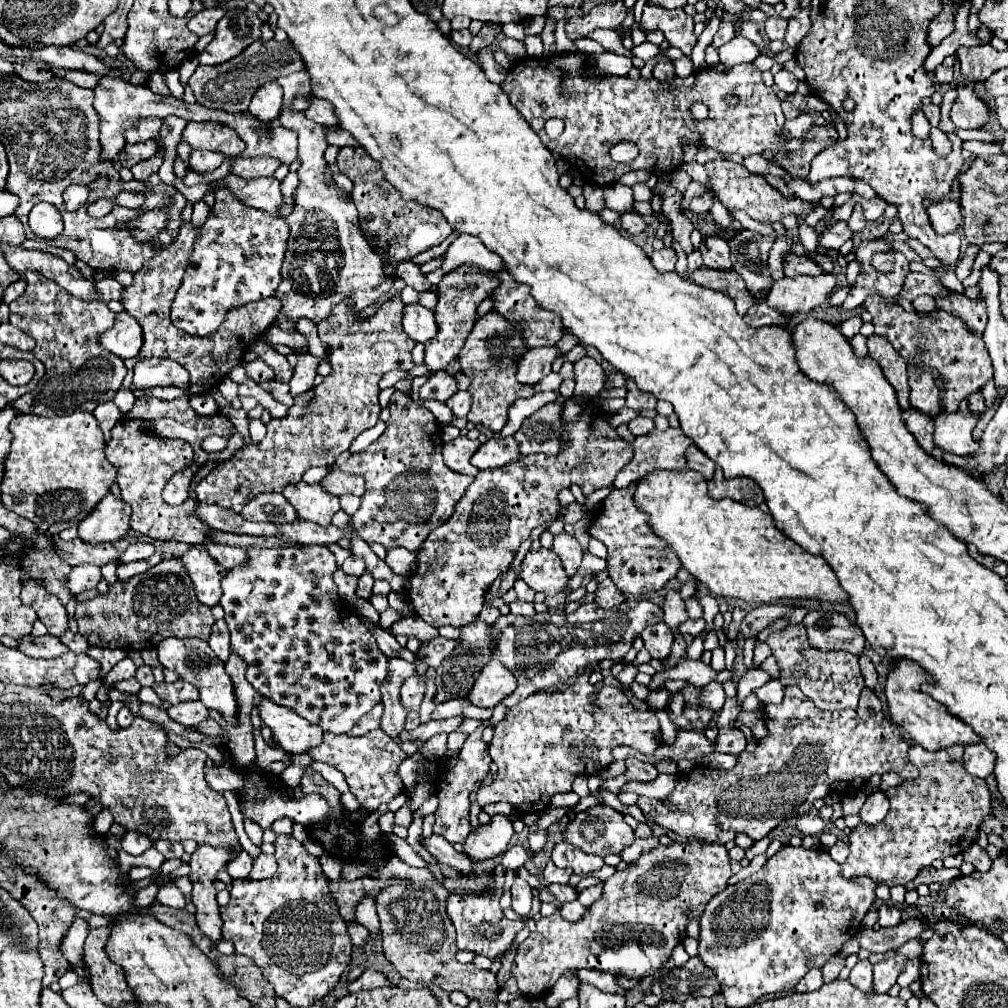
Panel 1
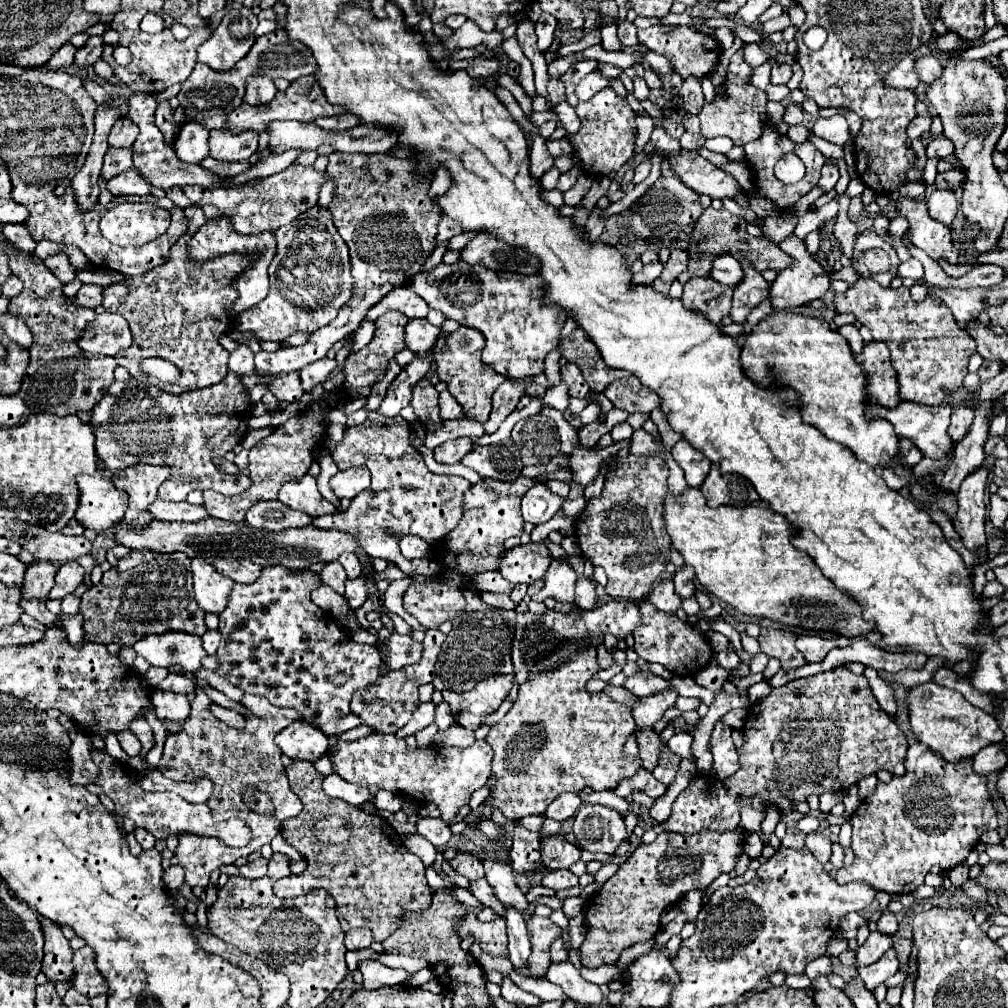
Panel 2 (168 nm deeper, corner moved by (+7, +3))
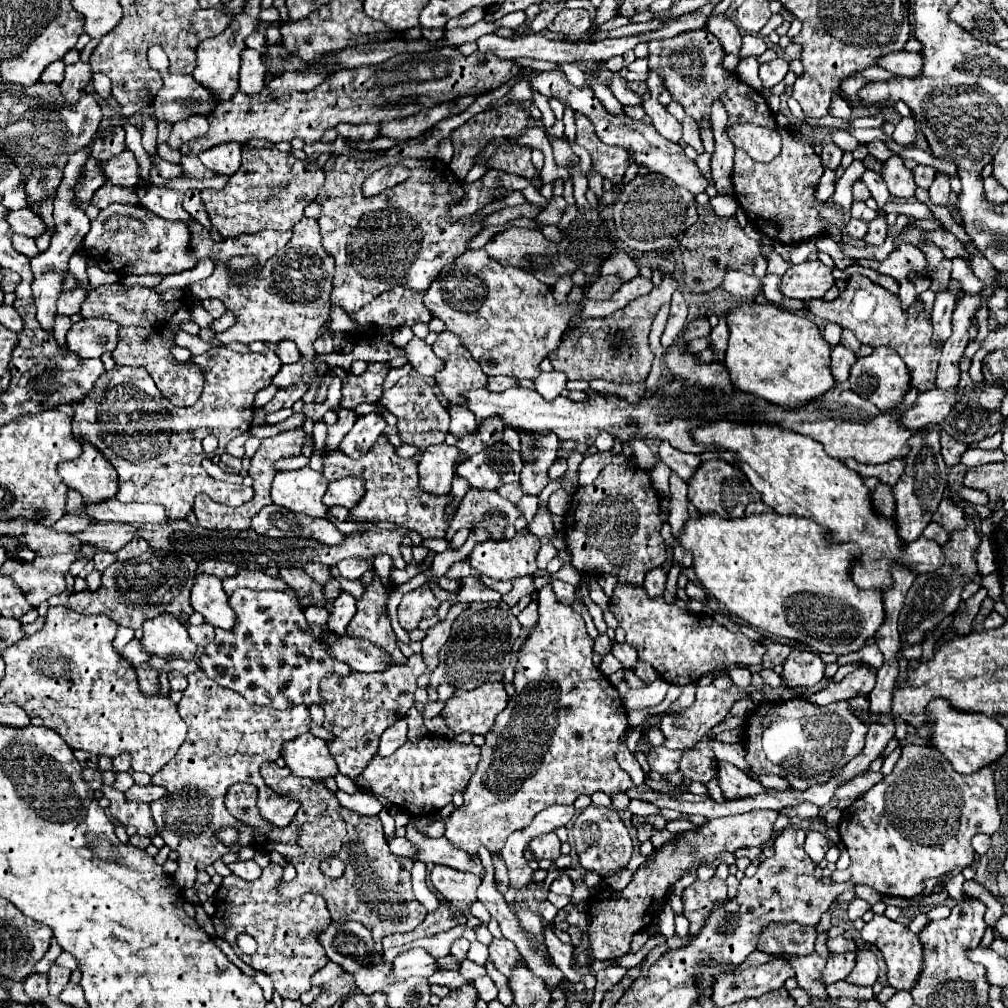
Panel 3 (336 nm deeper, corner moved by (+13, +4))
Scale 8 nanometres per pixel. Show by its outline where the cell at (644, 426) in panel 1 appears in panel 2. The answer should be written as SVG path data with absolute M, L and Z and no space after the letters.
M627 422L617 424L617 426L613 426L613 430L611 430L611 438L613 438L613 442L629 440L629 438L631 438L631 434L633 434L633 428L631 428Z

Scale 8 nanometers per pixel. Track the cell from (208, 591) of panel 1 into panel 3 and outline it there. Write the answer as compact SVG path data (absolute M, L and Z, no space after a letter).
M197 575L191 589L191 607L205 617L207 623L221 629L233 629L235 613L229 605L229 595L215 575Z

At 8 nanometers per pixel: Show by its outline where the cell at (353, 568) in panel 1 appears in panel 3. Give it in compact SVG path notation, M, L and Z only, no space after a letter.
M345 559L337 565L341 577L345 577L345 579L359 579L369 567L371 567L371 563L365 559Z

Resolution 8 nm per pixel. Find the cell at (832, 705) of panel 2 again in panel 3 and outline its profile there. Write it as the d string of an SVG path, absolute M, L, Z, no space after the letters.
M857 695L857 699L843 699L841 703L829 703L825 707L817 707L801 697L781 703L761 703L747 715L745 725L745 761L749 765L749 773L755 777L769 773L781 775L783 779L789 779L789 785L797 791L807 791L813 785L831 781L855 755L863 751L865 745L867 725L861 723L861 719L849 707L857 707L859 711L869 709L869 697Z

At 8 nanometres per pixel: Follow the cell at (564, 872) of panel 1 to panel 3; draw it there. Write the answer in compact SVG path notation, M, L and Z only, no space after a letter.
M561 873L561 875L551 883L551 891L557 893L557 895L567 895L567 897L571 897L571 893L573 893L573 883L571 883L569 875Z

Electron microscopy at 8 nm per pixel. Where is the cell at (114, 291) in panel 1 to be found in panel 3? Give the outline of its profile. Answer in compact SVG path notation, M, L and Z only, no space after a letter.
M63 291L59 301L57 301L57 313L59 315L73 315L73 313L79 313L81 309L81 303L85 301L85 295L87 291Z

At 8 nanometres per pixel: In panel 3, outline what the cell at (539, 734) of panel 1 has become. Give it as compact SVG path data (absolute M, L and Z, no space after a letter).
M551 583L537 591L537 601L539 621L533 635L519 651L513 681L515 695L485 735L477 771L463 793L465 803L457 807L445 823L445 837L471 855L475 855L481 845L489 851L499 851L513 831L527 827L539 811L553 803L573 805L579 795L593 795L595 791L615 795L633 787L629 773L617 765L615 757L619 737L629 727L627 711L615 687L593 665L593 639L587 635L581 613L571 605L563 605L553 595Z

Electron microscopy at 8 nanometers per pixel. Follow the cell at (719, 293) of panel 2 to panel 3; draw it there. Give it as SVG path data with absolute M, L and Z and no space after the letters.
M695 317L695 319L687 325L683 337L685 337L685 341L689 343L689 341L693 341L693 339L697 339L697 337L703 337L703 335L709 335L709 333L711 333L709 321L707 321L705 317Z

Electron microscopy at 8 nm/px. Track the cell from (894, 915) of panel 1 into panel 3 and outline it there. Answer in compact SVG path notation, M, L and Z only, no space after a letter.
M873 915L873 919L861 929L861 937L877 945L885 957L887 963L887 975L889 975L889 985L893 985L897 991L899 989L911 989L919 977L921 971L921 943L915 933L911 933L907 927L899 925L897 921L889 919L887 915Z

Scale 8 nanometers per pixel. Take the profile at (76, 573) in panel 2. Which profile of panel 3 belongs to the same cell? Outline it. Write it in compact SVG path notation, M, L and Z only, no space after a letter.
M9 559L3 563L1 573L9 575L15 585L21 587L25 599L37 607L47 601L51 595L65 591L65 575L61 573L41 573L31 563L21 563L17 559Z

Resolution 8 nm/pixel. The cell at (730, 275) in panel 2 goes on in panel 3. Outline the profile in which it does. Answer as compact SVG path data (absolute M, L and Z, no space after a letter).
M727 271L721 285L729 295L741 299L755 299L761 295L761 281L755 275L745 275L741 271Z

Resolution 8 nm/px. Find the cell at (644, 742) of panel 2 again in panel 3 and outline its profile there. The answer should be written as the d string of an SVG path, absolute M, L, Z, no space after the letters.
M625 739L619 743L619 751L617 751L617 761L619 761L619 765L631 775L631 779L633 779L633 783L635 785L641 785L641 783L645 783L645 779L647 779L647 775L643 773L643 769L641 769L641 765L639 765L639 761L635 759L635 755L627 749L627 743L625 743Z

